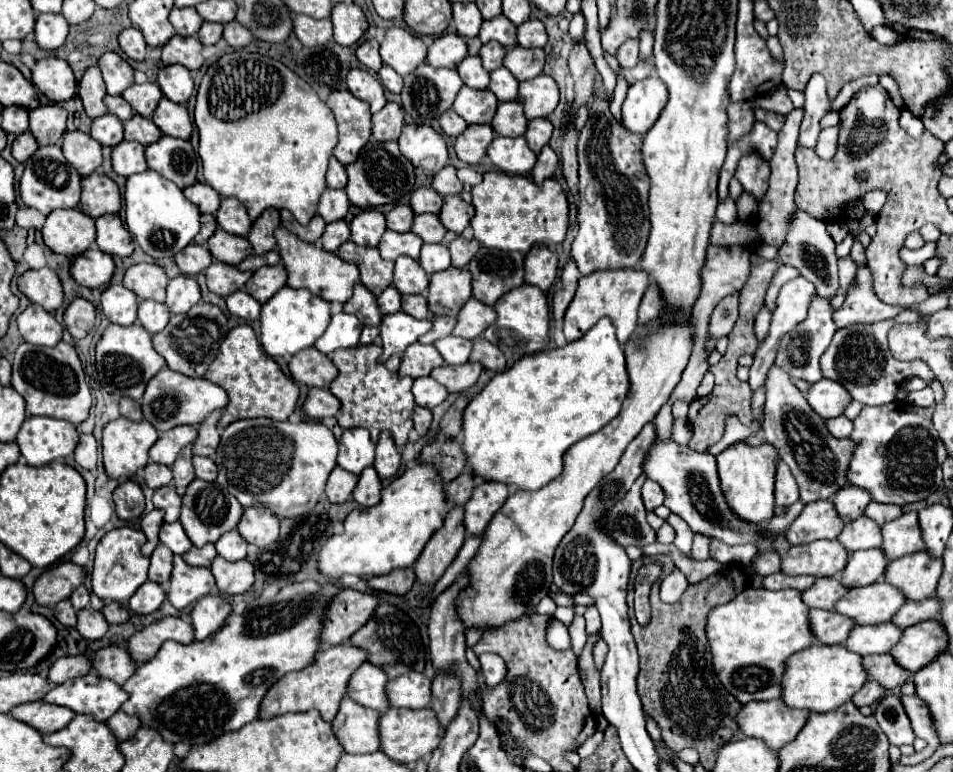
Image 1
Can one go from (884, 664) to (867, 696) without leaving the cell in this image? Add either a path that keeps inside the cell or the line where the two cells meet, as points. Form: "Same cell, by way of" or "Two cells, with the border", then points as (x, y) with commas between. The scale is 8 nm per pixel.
Two cells, with the border (868, 679), (878, 681), (878, 684), (884, 685), (885, 689), (888, 692)

